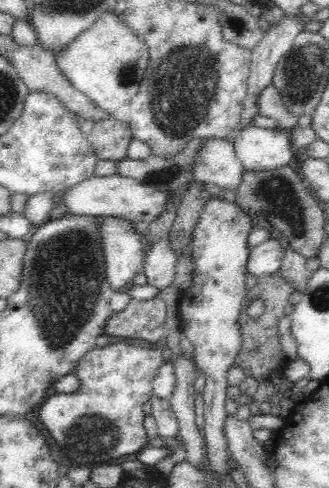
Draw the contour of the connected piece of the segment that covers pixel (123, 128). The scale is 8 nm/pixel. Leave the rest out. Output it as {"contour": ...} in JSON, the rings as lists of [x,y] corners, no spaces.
{"contour":[[[112,117],[95,123],[86,136],[98,160],[118,162],[127,158],[133,134],[129,124]]]}

